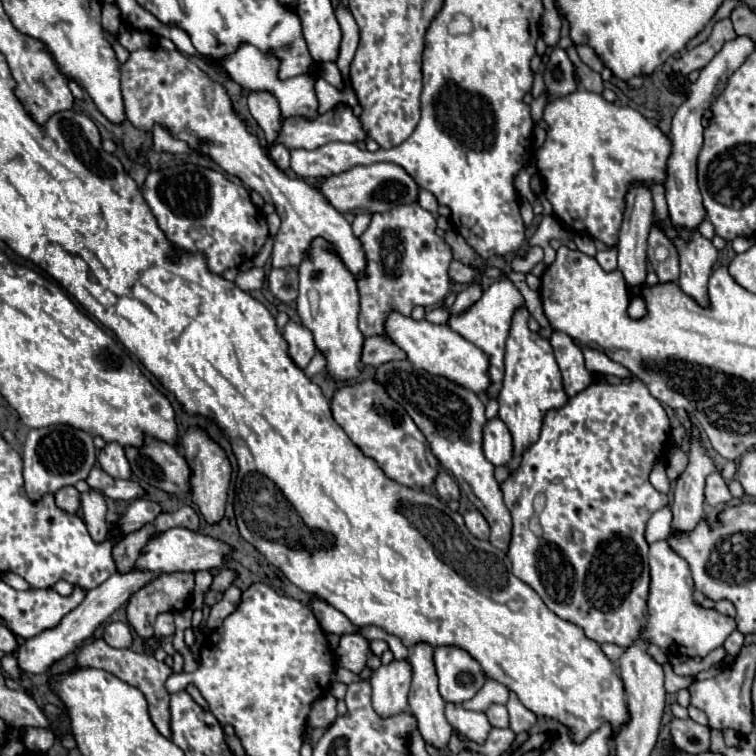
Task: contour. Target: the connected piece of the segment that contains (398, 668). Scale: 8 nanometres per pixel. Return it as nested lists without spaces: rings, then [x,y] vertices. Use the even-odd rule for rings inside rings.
[[[393,660],[391,664],[381,664],[371,678],[373,688],[373,708],[379,716],[393,716],[407,708],[407,694],[411,684],[411,664],[407,660]]]

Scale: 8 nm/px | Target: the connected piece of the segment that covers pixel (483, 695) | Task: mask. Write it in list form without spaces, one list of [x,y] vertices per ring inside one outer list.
[[[487,680],[485,686],[467,702],[463,702],[461,706],[467,710],[475,710],[475,712],[485,712],[489,704],[505,704],[509,698],[509,690],[495,682],[495,680]]]

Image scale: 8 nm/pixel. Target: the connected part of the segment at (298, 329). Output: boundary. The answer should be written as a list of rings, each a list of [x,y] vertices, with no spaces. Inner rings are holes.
[[[287,322],[287,326],[283,328],[283,338],[289,344],[289,356],[293,358],[293,362],[299,368],[307,368],[309,360],[315,354],[315,342],[313,342],[313,334],[309,328],[305,328],[303,324],[297,322]]]

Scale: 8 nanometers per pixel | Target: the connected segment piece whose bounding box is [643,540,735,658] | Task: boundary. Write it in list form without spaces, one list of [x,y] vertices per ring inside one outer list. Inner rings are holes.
[[[661,540],[649,546],[651,566],[651,590],[647,602],[647,624],[643,638],[657,644],[673,656],[689,654],[689,658],[705,658],[711,650],[719,648],[725,638],[735,630],[735,620],[719,614],[717,610],[705,610],[693,600],[693,578],[689,564]]]

